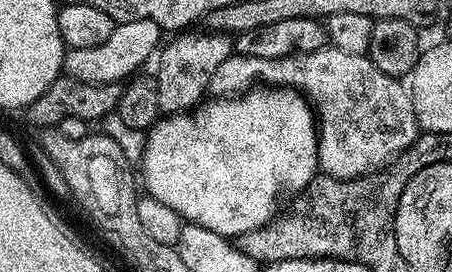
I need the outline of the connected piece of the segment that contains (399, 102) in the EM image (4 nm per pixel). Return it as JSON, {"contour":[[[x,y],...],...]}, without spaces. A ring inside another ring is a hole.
{"contour":[[[329,44],[316,52],[289,54],[286,58],[257,58],[231,53],[224,64],[220,64],[216,72],[212,72],[209,93],[215,98],[229,98],[247,93],[255,84],[265,84],[270,88],[289,88],[305,96],[316,115],[318,164],[321,173],[331,178],[358,179],[383,170],[394,158],[405,153],[420,135],[409,89],[399,79],[380,72],[380,68],[376,68],[374,61],[366,54],[340,52],[340,48]]]}

